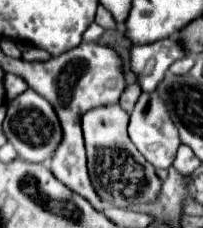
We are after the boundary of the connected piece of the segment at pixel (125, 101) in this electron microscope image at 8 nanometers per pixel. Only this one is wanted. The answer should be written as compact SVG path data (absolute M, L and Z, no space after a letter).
M132 83L132 85L128 85L124 89L124 93L120 97L120 105L122 105L122 109L126 109L126 113L132 113L132 109L134 109L140 93L142 93L142 89L140 89L138 83Z

